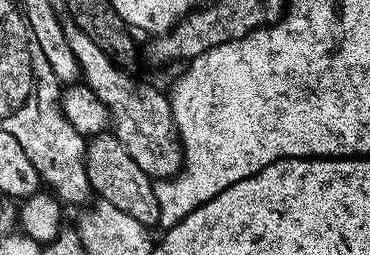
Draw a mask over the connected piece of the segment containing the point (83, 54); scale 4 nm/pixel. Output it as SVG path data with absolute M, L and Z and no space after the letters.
M64 20L64 33L70 50L74 50L74 58L78 58L83 83L94 90L94 94L98 94L106 106L111 131L118 142L126 146L130 158L153 180L175 176L184 163L184 149L176 135L171 99L167 93L160 92L154 86L134 84L132 76L117 66L109 56L102 54L94 38L90 38L90 34L82 34L73 20Z

